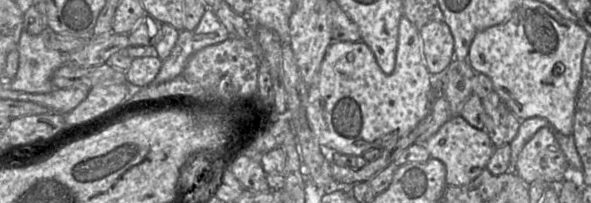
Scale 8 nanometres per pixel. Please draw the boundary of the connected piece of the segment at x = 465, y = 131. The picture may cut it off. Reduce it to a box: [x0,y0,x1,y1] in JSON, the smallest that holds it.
[425,115,496,186]

